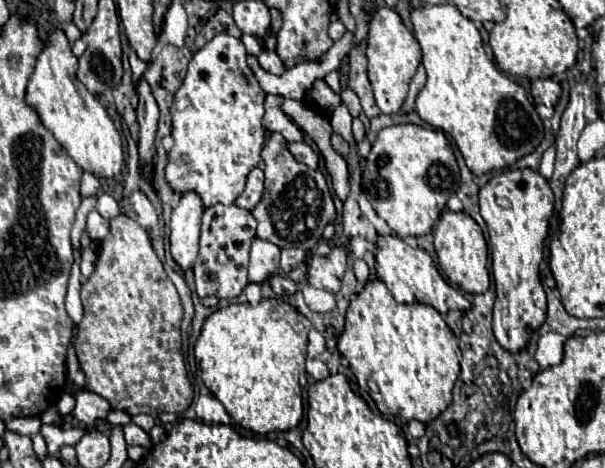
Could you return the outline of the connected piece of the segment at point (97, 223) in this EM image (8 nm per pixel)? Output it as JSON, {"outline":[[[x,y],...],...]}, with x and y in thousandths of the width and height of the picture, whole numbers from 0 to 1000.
{"outline":[[[150,449],[144,466],[144,491],[154,513],[170,513],[180,500],[180,470],[174,470],[160,449]]]}

